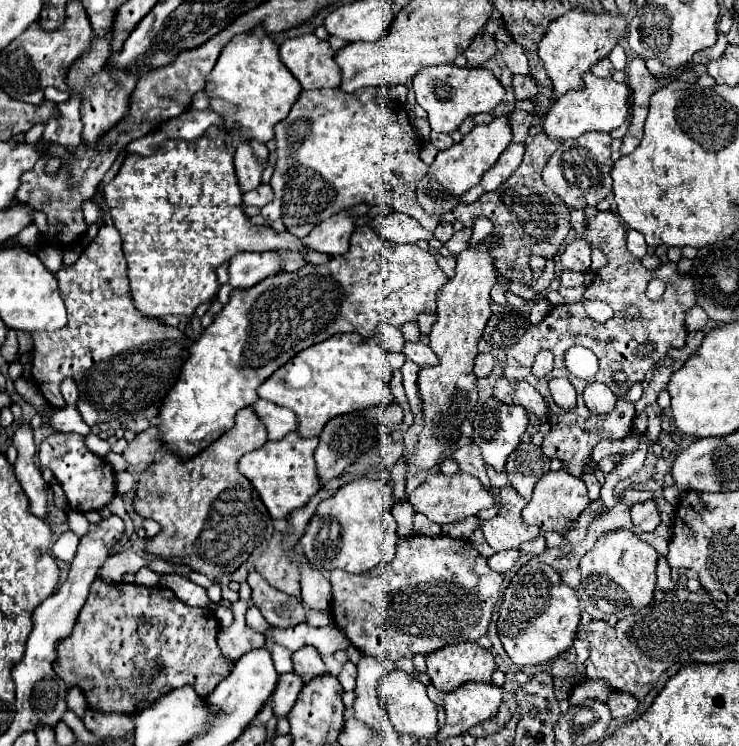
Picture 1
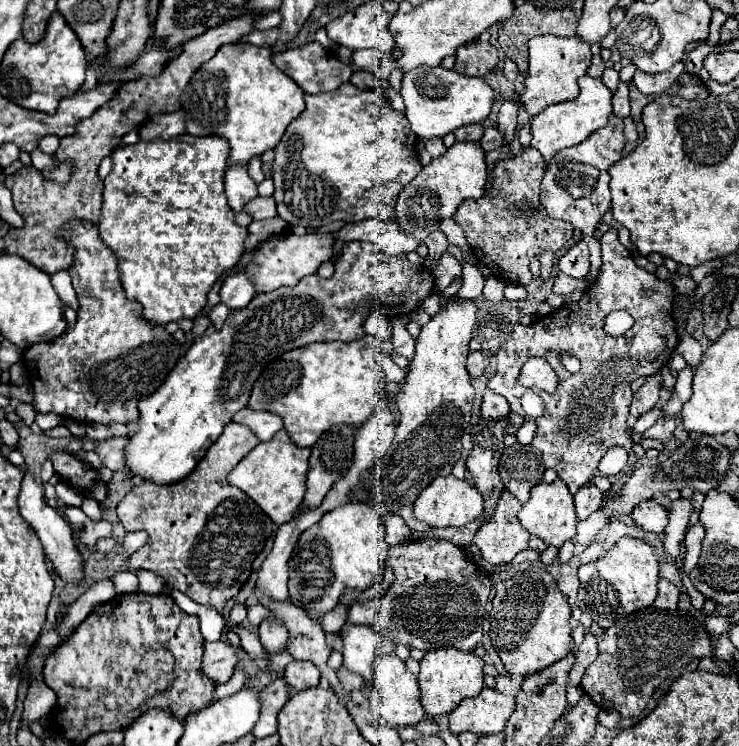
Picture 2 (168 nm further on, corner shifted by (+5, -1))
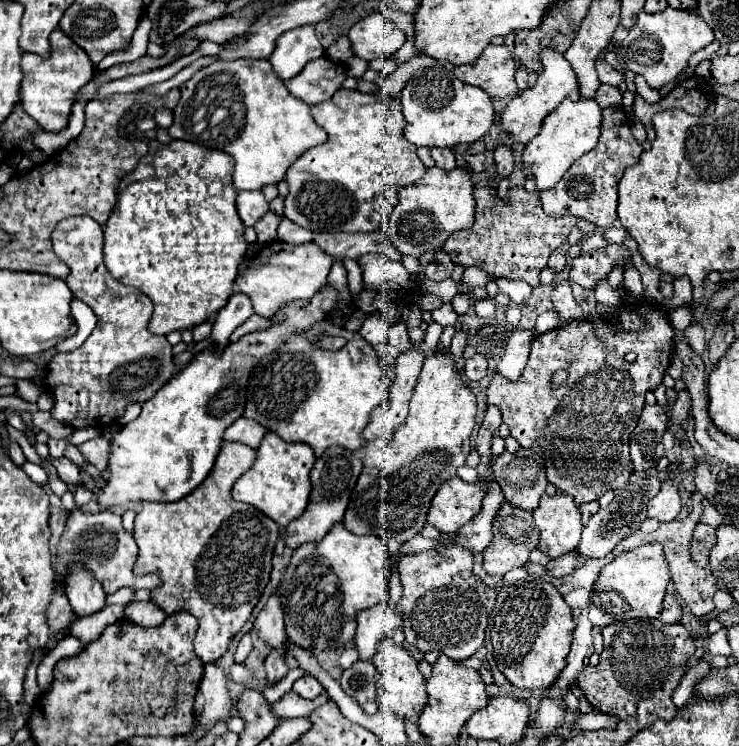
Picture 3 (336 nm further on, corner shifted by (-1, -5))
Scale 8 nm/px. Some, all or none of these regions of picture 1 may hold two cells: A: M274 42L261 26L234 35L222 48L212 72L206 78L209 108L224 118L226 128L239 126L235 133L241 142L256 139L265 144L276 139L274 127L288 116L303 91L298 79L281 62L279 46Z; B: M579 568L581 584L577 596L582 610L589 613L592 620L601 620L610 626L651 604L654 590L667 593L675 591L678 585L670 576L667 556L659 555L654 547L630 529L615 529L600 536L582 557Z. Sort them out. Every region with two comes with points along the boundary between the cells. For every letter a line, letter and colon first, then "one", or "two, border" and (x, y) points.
A: one
B: two, border (659, 555), (656, 562), (655, 586), (657, 589)

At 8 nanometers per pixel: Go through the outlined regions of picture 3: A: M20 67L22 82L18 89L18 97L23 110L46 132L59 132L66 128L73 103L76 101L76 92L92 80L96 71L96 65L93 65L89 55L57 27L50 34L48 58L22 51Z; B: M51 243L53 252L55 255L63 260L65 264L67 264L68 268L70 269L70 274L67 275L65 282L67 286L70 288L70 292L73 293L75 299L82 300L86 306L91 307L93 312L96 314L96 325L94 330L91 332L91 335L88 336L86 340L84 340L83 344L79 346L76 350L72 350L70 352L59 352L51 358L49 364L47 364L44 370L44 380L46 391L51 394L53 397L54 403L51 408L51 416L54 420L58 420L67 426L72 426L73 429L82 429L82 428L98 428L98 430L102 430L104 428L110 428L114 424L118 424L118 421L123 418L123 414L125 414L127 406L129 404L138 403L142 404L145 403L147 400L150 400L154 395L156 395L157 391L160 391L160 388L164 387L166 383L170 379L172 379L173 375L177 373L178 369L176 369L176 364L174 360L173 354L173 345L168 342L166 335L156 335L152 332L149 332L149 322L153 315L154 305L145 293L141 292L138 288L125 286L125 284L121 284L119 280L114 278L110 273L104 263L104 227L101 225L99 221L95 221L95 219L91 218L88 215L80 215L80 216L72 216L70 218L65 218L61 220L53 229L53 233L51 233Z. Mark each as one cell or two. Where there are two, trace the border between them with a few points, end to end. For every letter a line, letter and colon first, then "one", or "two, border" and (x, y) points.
A: one
B: one

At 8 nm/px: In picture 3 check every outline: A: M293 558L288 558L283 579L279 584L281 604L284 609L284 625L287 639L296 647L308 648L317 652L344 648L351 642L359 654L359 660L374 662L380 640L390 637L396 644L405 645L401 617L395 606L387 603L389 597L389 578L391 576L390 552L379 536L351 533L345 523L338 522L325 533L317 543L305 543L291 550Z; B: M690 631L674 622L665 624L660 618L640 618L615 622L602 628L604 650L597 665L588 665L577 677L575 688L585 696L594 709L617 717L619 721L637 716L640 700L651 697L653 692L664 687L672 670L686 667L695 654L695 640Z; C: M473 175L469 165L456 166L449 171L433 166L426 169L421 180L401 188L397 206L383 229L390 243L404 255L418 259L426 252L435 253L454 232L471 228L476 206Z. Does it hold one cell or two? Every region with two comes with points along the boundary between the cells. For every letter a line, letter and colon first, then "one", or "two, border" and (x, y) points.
A: two, border (386, 601), (383, 600), (371, 607), (363, 608), (354, 616), (355, 630), (351, 641)
B: one
C: one

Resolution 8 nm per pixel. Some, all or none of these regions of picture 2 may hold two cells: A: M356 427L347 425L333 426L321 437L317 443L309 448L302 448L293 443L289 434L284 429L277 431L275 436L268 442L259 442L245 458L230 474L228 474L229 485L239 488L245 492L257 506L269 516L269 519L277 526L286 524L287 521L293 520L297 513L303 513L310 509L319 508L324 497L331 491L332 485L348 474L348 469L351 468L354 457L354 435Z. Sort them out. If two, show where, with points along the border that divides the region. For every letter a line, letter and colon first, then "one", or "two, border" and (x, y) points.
A: two, border (310, 448), (305, 479), (305, 493), (299, 504), (298, 512)

